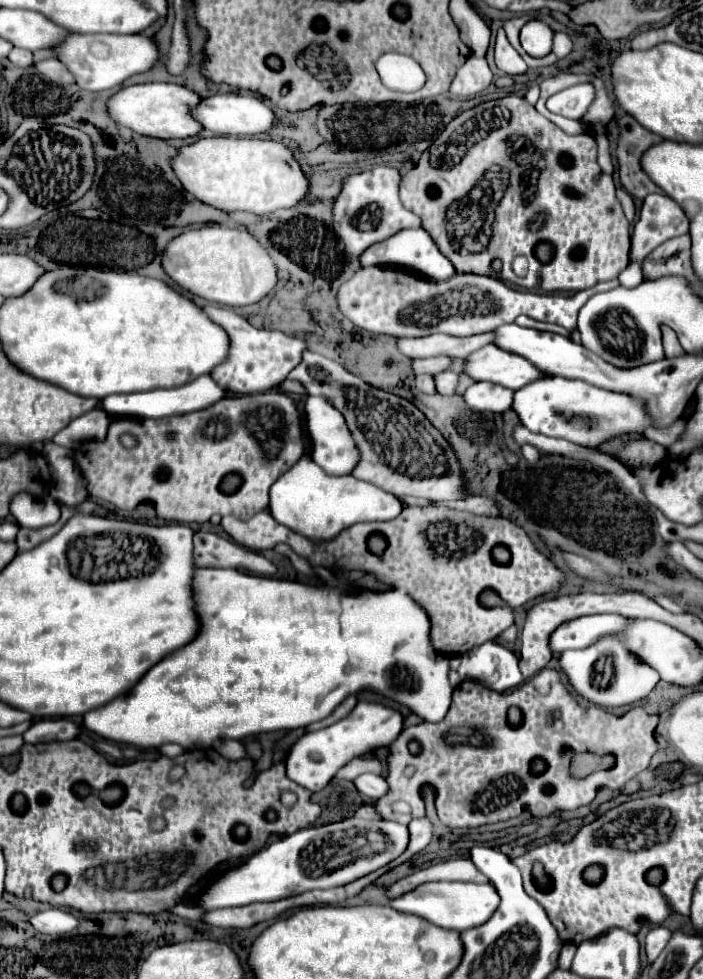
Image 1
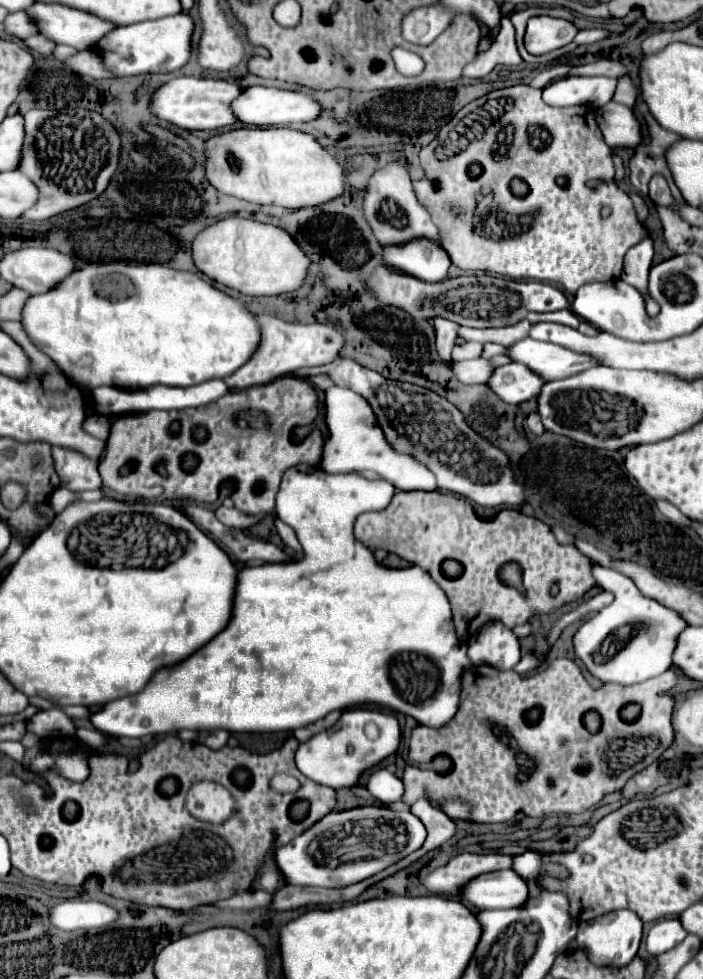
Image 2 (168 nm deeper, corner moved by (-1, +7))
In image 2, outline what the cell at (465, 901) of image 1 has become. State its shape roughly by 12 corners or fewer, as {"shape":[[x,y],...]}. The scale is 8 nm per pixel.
{"shape":[[514,870],[468,882],[462,898],[478,910],[516,908],[528,886]]}

